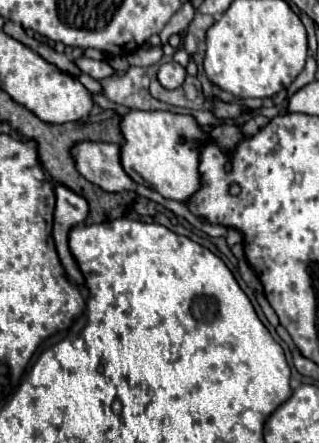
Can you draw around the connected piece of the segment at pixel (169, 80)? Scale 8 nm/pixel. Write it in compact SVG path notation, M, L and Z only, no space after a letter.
M177 62L161 64L161 66L159 66L159 74L157 74L161 86L167 88L167 90L175 90L175 88L179 88L179 86L183 84L185 76L187 76L185 68L183 68L181 64L177 64Z

